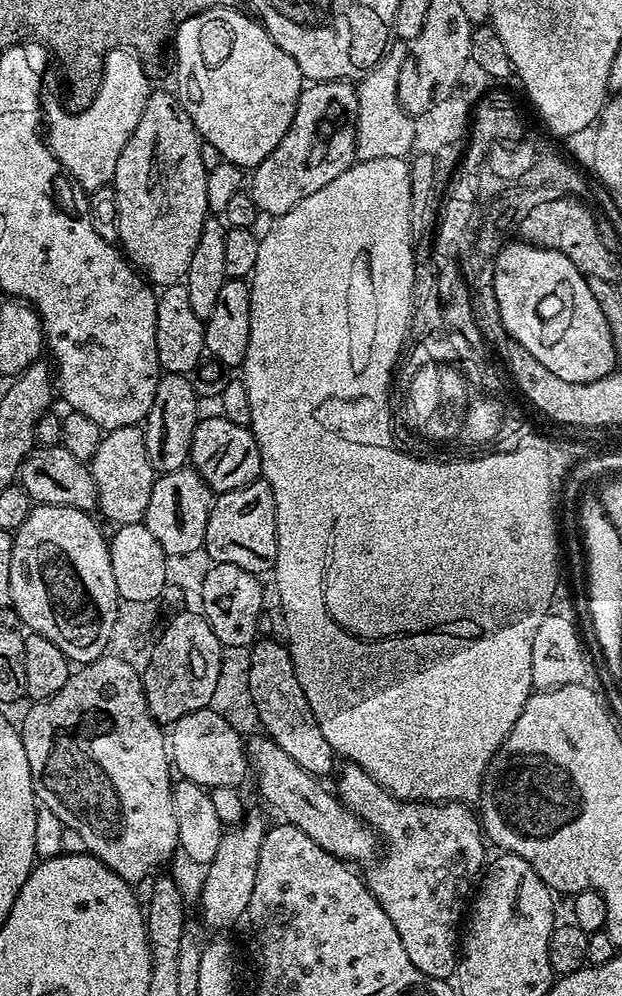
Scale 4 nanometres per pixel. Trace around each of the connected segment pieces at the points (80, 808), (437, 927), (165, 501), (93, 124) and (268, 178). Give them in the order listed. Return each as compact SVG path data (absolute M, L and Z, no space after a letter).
M105 654L93 664L77 667L58 694L37 700L31 707L24 721L19 721L18 731L26 746L37 801L58 814L65 829L76 832L85 844L81 845L127 884L136 886L139 880L155 877L180 846L172 797L174 768L168 765L170 744L164 741L165 729L150 714L137 665Z
M348 762L343 765L345 768L341 770L335 777L336 786L334 792L339 797L341 803L353 812L360 820L364 820L366 824L376 833L377 837L382 841L382 855L371 865L373 867L366 872L366 883L370 894L374 894L374 898L378 902L378 906L382 906L382 910L386 910L386 918L390 918L390 922L394 922L394 930L398 930L398 938L402 938L402 946L406 950L406 954L410 954L410 962L414 962L414 966L418 970L422 970L422 974L433 976L439 980L448 980L449 977L457 971L458 968L458 945L462 940L462 921L466 916L466 909L470 904L470 897L474 892L474 885L477 883L478 877L481 875L482 869L486 864L486 855L484 856L484 844L486 845L486 837L482 831L482 825L478 819L477 813L472 812L467 803L464 802L429 802L426 800L399 800L396 796L392 796L387 790L378 783L378 781L370 774L366 774L366 770L362 770L354 763Z
M185 466L173 472L162 472L155 477L153 488L150 490L150 502L146 508L142 523L154 534L158 546L168 557L188 556L191 552L199 553L204 546L204 535L206 534L206 522L208 521L208 510L212 506L214 493L202 477L196 473L196 469Z
M116 48L104 59L100 89L85 107L88 108L85 112L71 116L58 101L52 100L49 104L47 101L42 108L46 117L46 140L58 162L62 162L65 173L87 190L111 185L118 154L122 154L122 146L126 146L134 134L149 95L150 81L144 73L143 63L131 51Z
M321 80L301 87L290 130L286 130L282 142L270 150L268 157L256 165L250 176L252 201L261 213L269 212L272 218L286 214L298 206L302 198L318 194L322 186L334 182L338 174L354 163L357 159L355 131L336 131L356 115L356 89L357 85L347 80Z

